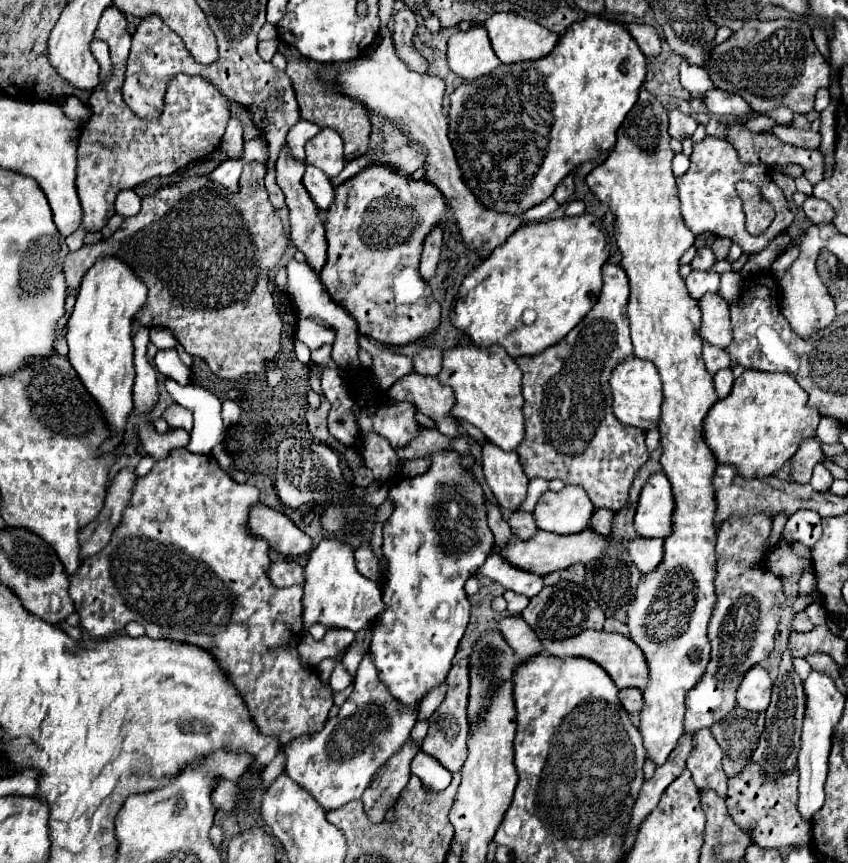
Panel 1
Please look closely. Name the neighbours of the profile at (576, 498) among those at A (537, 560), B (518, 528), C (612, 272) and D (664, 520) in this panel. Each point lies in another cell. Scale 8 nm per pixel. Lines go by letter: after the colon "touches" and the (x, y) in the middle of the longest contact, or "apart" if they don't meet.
A: touches (560, 533)
B: touches (534, 521)
C: touches (585, 492)
D: apart

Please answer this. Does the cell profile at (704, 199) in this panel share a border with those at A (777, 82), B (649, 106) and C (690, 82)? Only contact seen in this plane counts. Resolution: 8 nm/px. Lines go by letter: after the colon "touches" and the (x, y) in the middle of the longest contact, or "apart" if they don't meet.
A: apart
B: touches (680, 210)
C: apart

